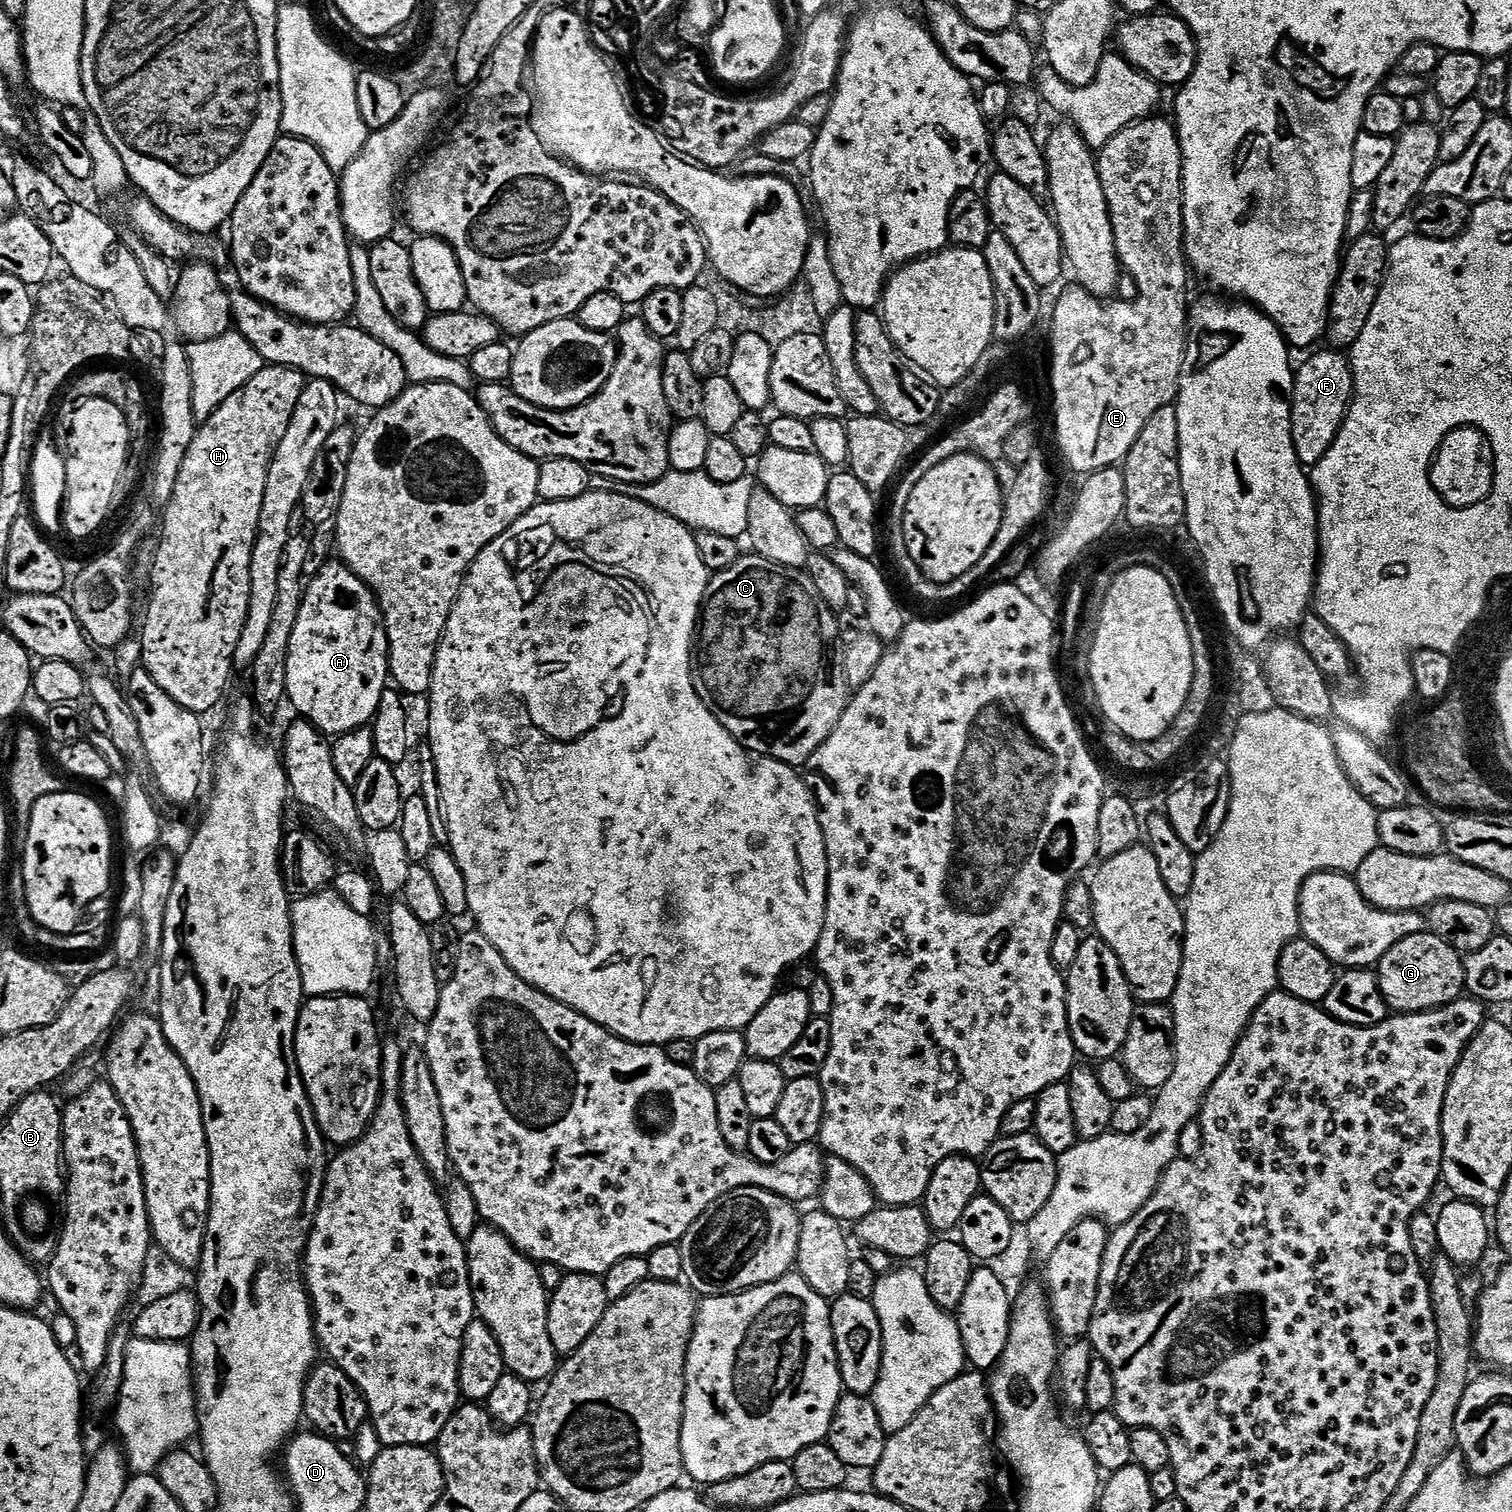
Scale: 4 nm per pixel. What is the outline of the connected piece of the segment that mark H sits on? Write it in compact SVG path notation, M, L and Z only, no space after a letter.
M265 366L246 382L208 420L203 421L196 429L194 442L190 442L190 450L186 450L186 458L182 462L182 470L178 470L178 482L174 482L174 494L163 505L164 508L164 533L160 536L160 545L156 548L156 561L152 564L152 597L148 600L148 613L144 616L144 629L138 633L142 646L142 666L186 710L197 714L205 714L211 708L220 704L224 691L228 688L228 679L234 673L234 650L238 650L238 638L242 638L242 626L246 626L246 614L250 606L250 558L254 554L254 542L258 534L258 522L262 514L262 498L266 494L266 474L276 453L278 442L282 442L282 434L286 434L286 426L290 426L290 418L294 418L294 406L298 406L298 398L302 394L306 383L303 372L293 368L277 368Z

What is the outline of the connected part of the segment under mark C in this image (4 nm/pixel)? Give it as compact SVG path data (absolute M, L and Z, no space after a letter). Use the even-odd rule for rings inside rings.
M744 554L734 562L734 566L715 573L709 579L708 594L698 621L698 647L694 652L696 693L702 698L704 705L712 711L714 718L718 718L718 722L722 722L722 726L726 726L726 730L730 730L732 737L741 746L747 748L749 753L760 758L777 760L783 764L804 766L814 754L814 750L818 750L822 742L830 738L834 726L838 726L838 718L842 718L850 699L850 689L846 674L843 673L841 653L838 650L836 653L836 648L841 647L836 618L837 613L828 608L826 602L822 602L822 594L818 594L814 582L803 568L787 568L755 554Z

